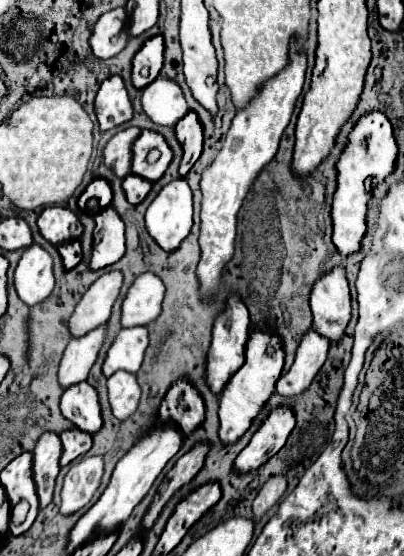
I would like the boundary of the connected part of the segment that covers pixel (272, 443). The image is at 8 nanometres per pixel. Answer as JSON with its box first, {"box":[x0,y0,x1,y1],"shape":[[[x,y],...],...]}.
{"box":[234,407,296,473],"shape":[[[292,407],[272,409],[268,417],[262,421],[262,425],[258,427],[258,431],[252,435],[250,443],[236,457],[234,471],[248,473],[264,465],[264,461],[268,461],[268,457],[272,457],[286,443],[294,425],[296,419]]]}

